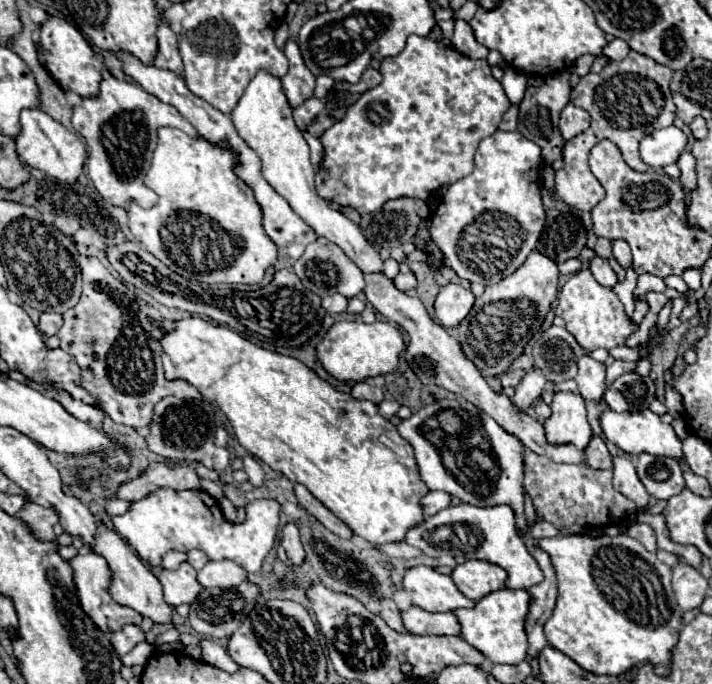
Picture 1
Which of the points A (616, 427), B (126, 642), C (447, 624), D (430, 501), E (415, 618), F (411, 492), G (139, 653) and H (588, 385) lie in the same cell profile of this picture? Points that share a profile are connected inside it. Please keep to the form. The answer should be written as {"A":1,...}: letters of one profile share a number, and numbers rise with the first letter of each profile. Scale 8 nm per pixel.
{"A":1,"B":2,"C":3,"D":4,"E":3,"F":5,"G":6,"H":7}

